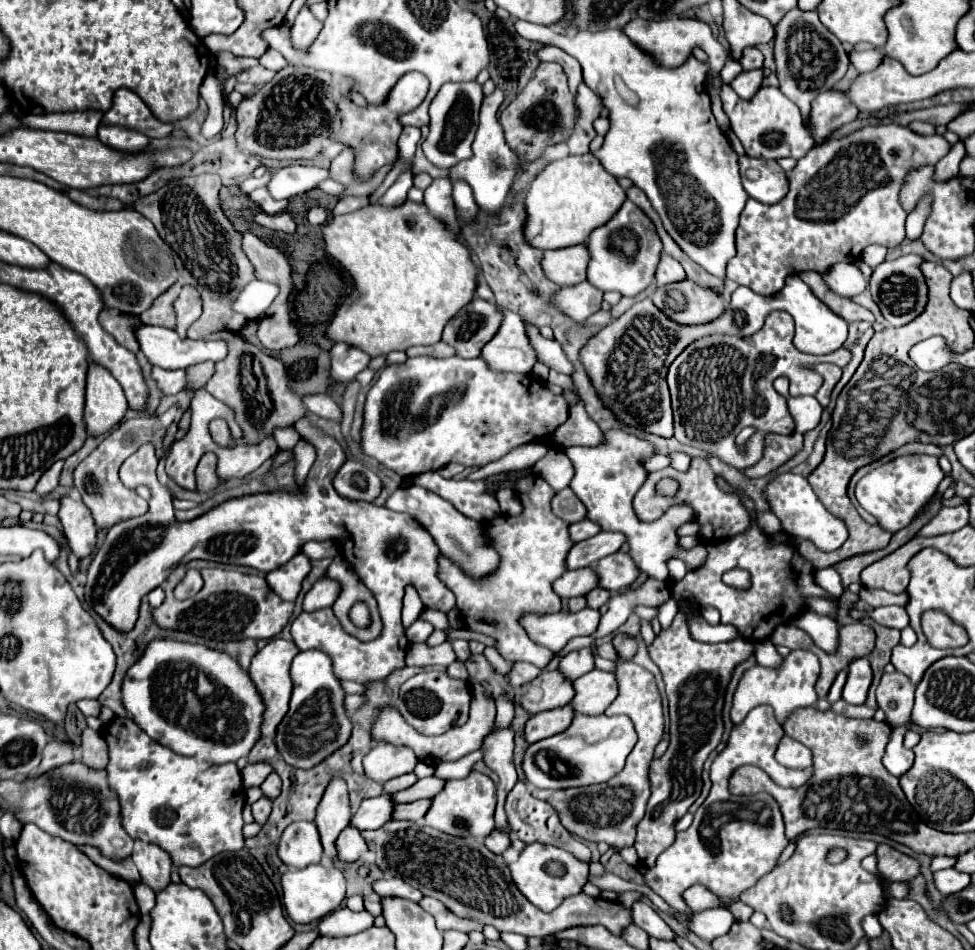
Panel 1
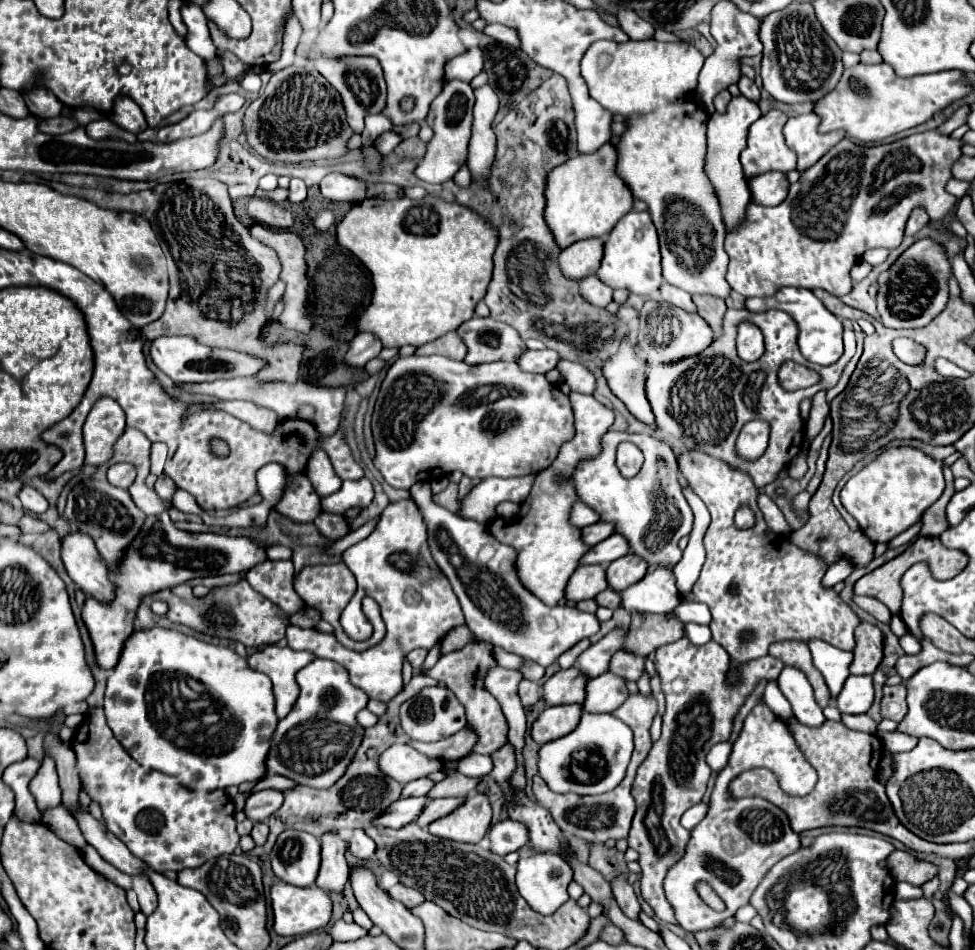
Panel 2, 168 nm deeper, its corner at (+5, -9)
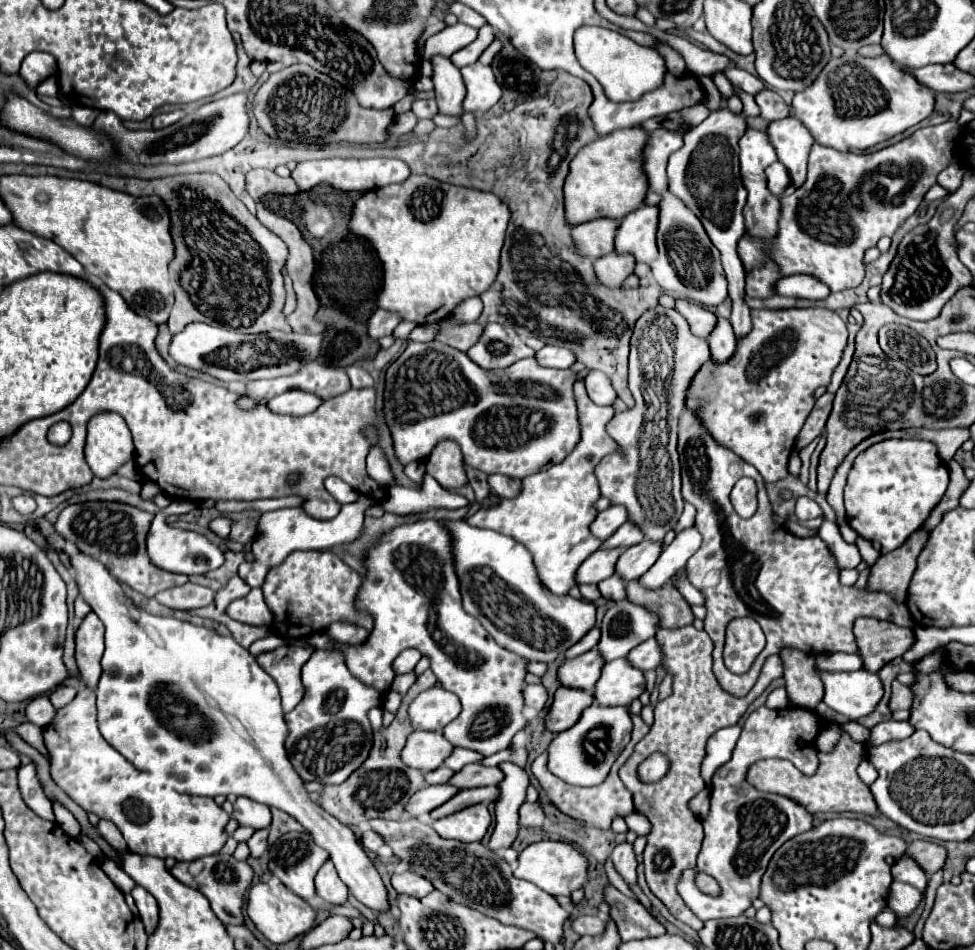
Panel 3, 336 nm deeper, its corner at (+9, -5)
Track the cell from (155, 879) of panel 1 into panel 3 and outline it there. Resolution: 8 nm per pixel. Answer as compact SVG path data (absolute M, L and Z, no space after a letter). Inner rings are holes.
M135 887L131 891L133 899L135 899L135 905L139 909L139 915L141 915L141 921L145 925L145 931L151 933L157 925L157 917L159 917L159 907L157 907L157 901L151 897L149 891L145 891L143 887Z

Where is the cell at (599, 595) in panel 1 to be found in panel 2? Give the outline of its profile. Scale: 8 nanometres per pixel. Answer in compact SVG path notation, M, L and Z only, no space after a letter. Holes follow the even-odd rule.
M605 589L595 599L597 599L597 603L601 607L609 607L609 609L617 609L621 605L621 595L617 591L613 591L613 589Z

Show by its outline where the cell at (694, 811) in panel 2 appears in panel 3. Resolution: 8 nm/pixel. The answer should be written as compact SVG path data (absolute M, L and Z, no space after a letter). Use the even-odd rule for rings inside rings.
M703 789L701 793L697 793L693 801L689 801L689 809L703 819L709 813L709 789Z

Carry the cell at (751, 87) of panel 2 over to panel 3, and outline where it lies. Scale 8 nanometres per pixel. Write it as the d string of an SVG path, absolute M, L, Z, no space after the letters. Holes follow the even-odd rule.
M763 89L761 93L755 95L755 103L761 109L761 117L769 119L769 121L777 121L789 115L789 107L785 105L785 101L773 91L773 89Z

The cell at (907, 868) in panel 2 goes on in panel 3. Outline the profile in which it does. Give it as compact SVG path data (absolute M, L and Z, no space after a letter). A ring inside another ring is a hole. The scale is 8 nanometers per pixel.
M919 839L919 841L909 843L909 847L907 847L907 851L905 851L903 855L905 855L905 857L911 857L913 861L917 861L917 865L919 865L927 875L933 875L935 871L939 871L939 869L945 865L947 851L945 851L945 847L941 847L941 845L935 845L935 843L931 843L931 841Z

